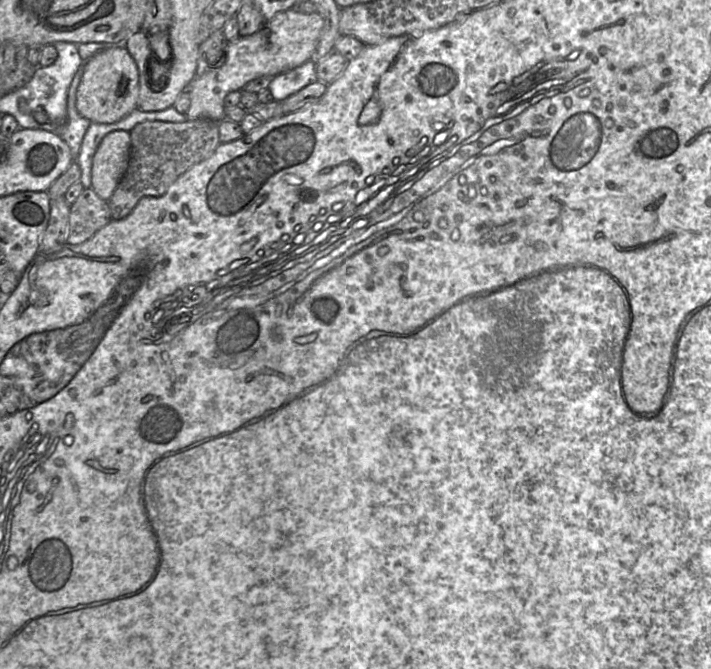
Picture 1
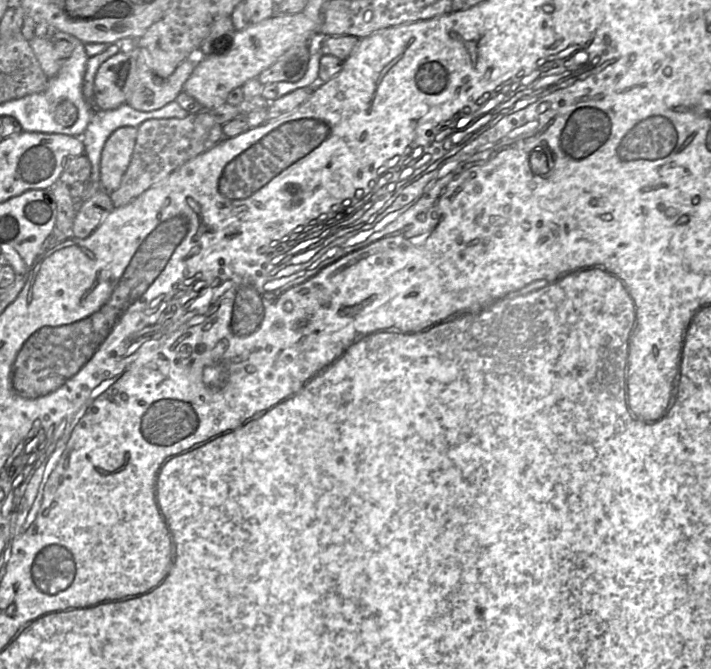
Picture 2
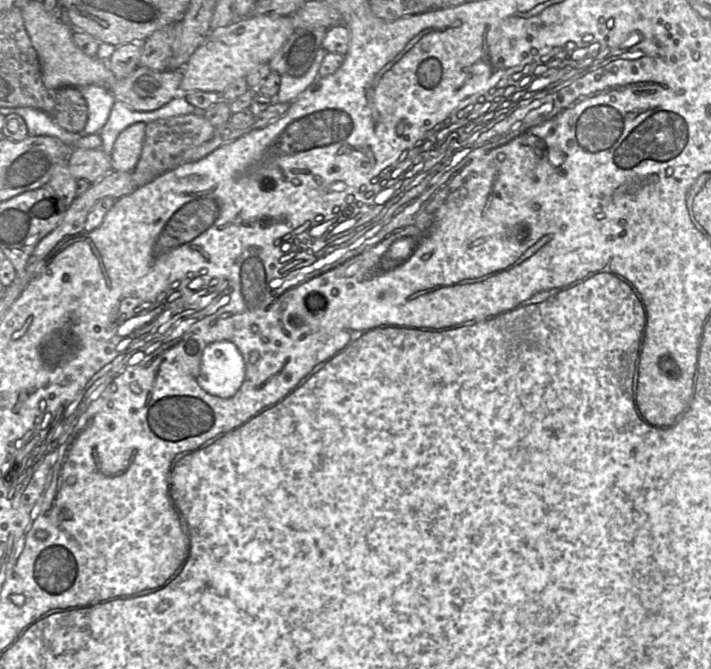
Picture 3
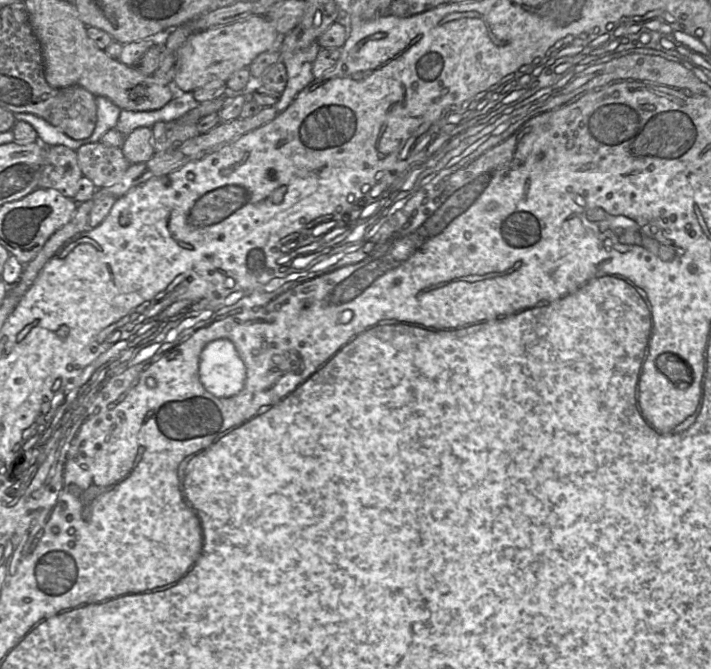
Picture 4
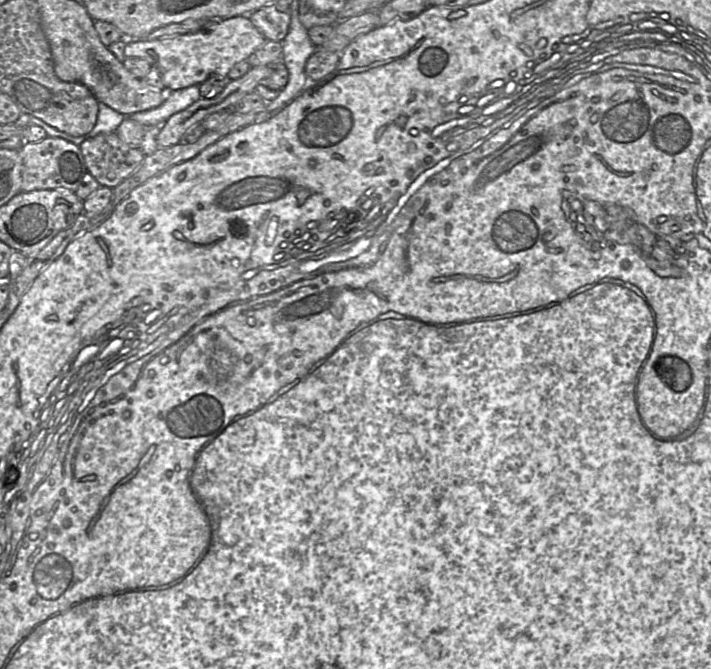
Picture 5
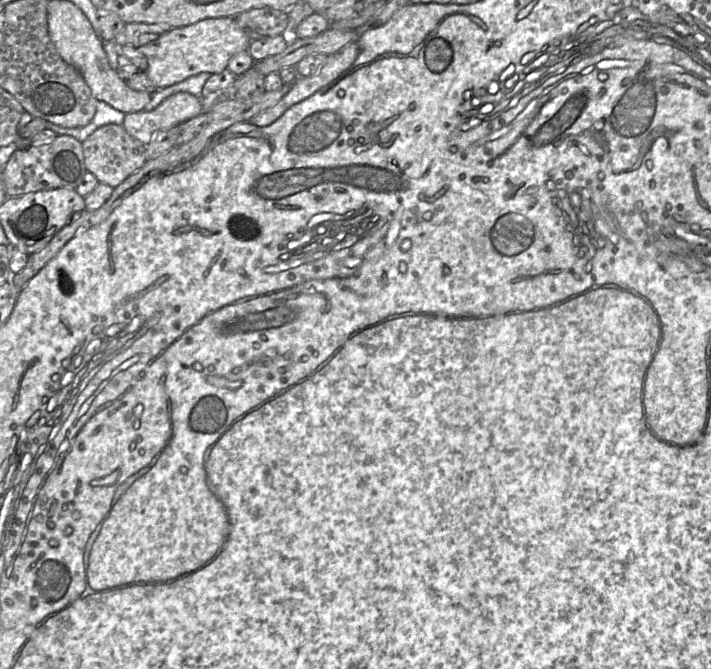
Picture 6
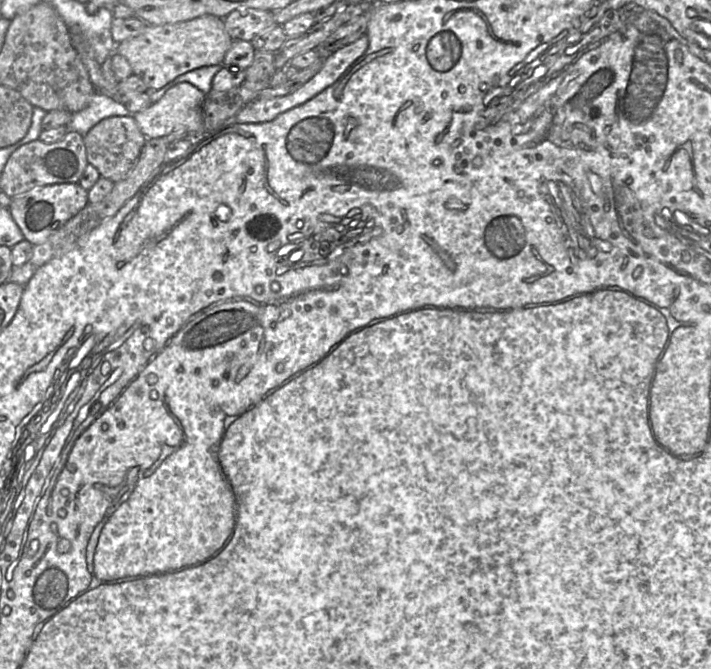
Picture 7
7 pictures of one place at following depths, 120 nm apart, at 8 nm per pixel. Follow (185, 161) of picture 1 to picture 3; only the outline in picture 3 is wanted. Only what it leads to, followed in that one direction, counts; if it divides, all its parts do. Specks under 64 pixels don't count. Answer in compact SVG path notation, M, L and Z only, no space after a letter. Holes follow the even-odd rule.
M201 112L158 119L147 123L143 148L133 172L154 174L155 177L158 177L175 169L174 160L185 151L209 141L213 137L215 129Z

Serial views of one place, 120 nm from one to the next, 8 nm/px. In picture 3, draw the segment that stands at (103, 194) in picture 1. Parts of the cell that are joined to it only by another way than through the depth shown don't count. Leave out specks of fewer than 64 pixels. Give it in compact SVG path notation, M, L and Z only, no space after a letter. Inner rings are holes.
M137 122L117 137L111 152L112 171L133 171L143 148L146 124Z

